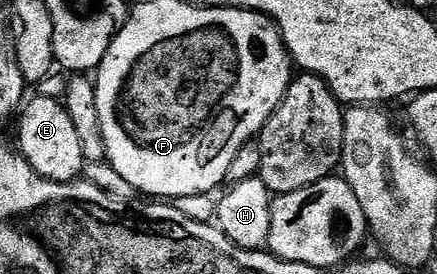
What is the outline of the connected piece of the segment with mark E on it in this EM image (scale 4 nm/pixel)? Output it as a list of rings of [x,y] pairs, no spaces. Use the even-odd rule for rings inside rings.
[[[44,97],[31,99],[19,111],[19,119],[21,115],[21,128],[17,131],[17,139],[21,142],[19,154],[31,165],[31,169],[35,169],[35,173],[39,173],[44,179],[56,183],[74,182],[86,165],[83,145],[79,145],[79,133],[75,133],[75,121],[71,121],[64,102]]]

